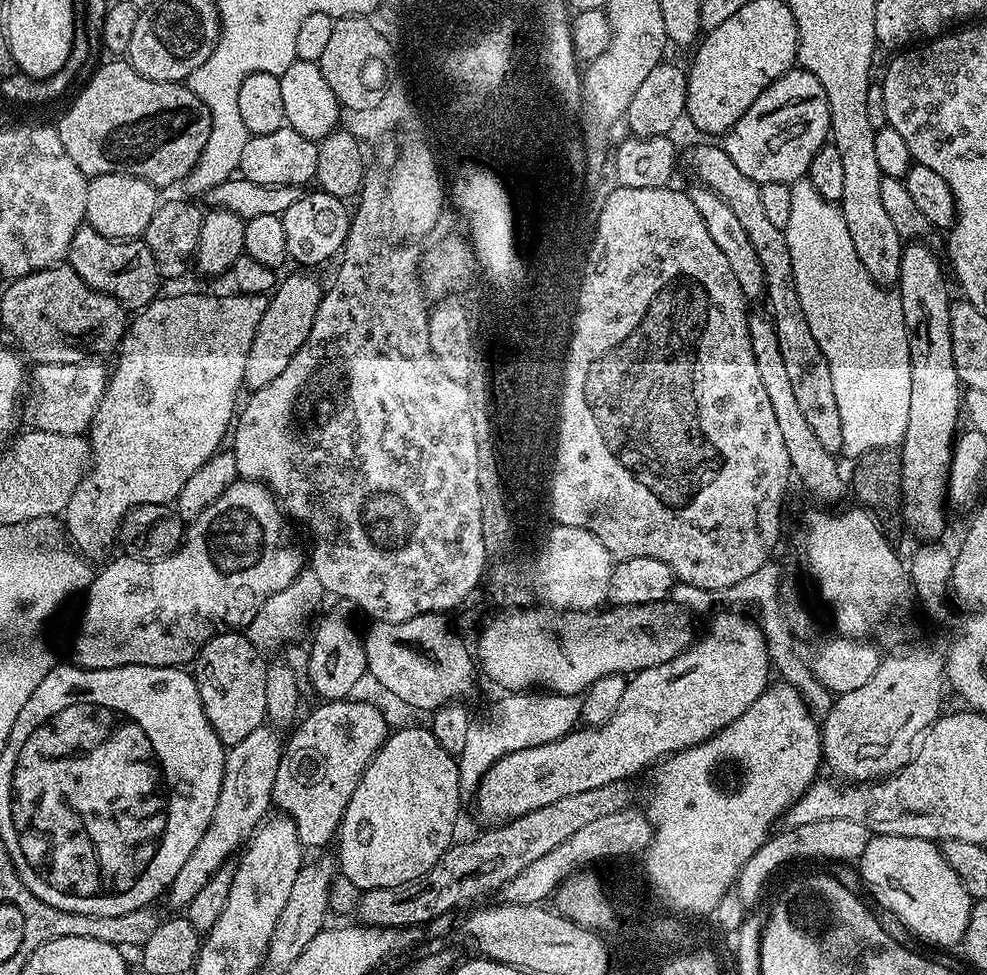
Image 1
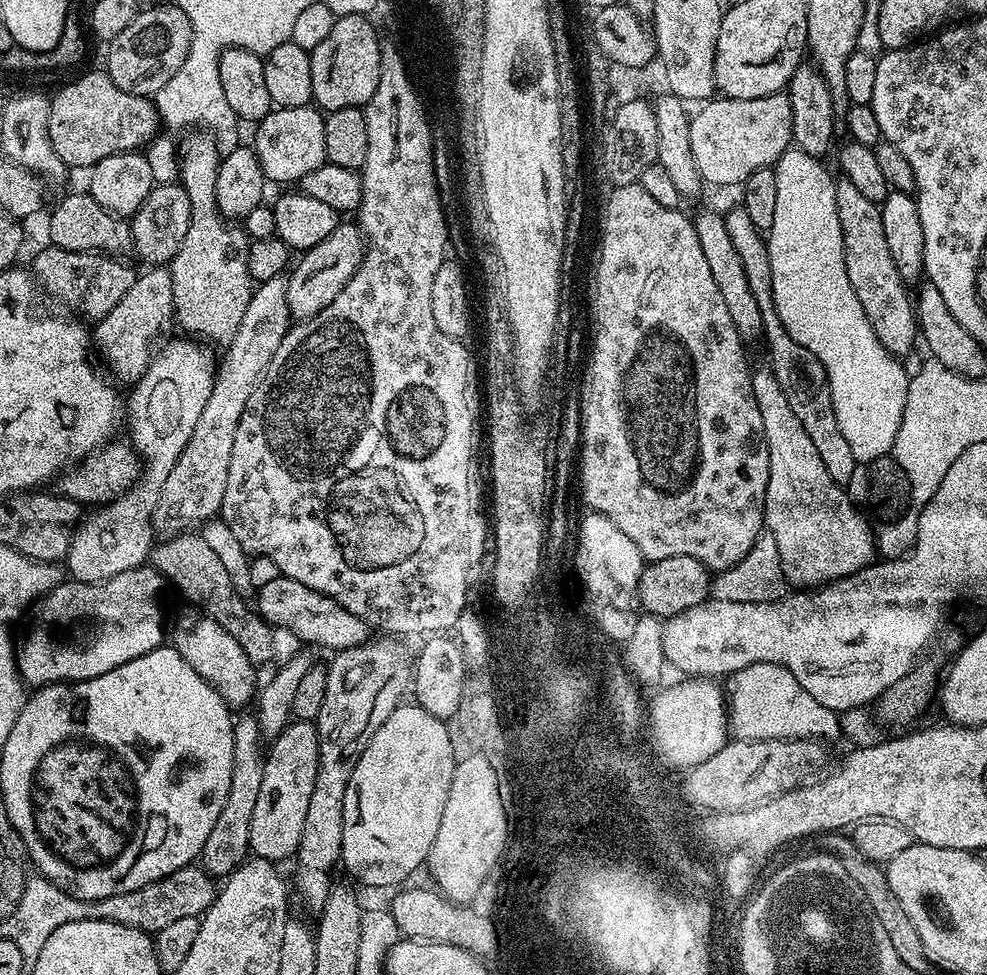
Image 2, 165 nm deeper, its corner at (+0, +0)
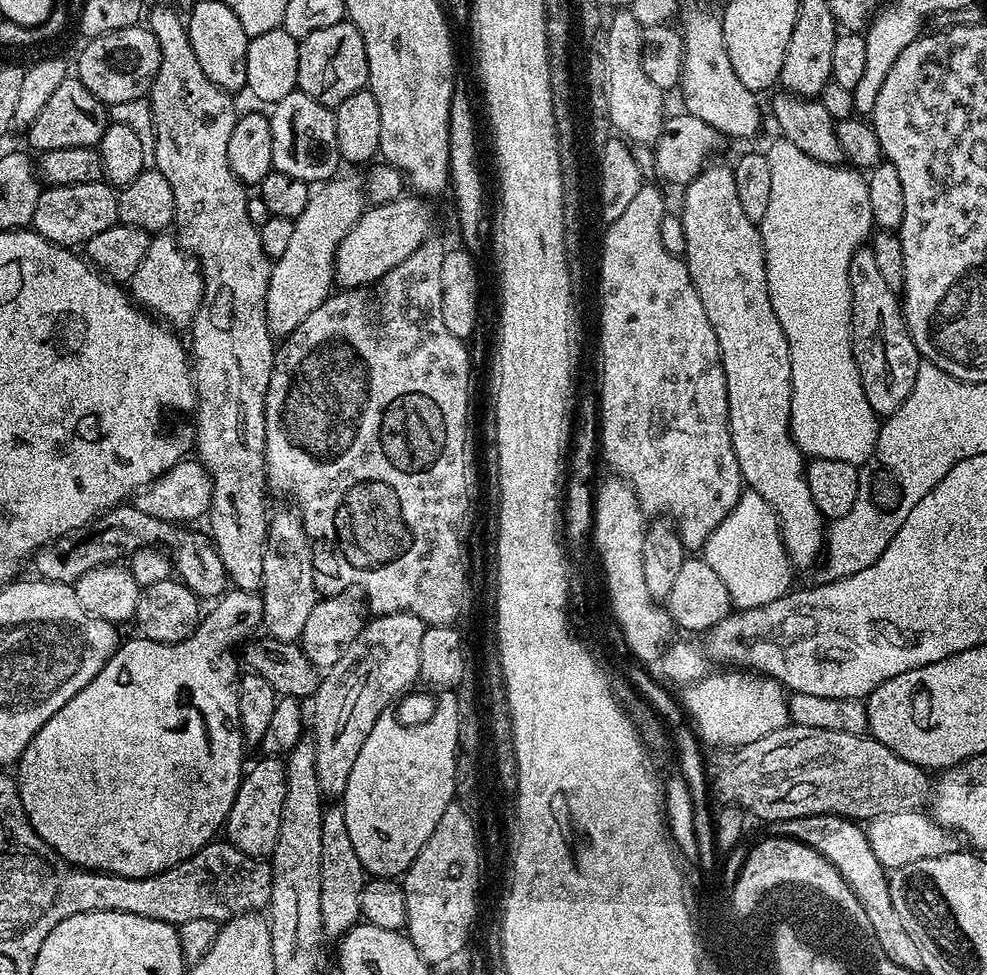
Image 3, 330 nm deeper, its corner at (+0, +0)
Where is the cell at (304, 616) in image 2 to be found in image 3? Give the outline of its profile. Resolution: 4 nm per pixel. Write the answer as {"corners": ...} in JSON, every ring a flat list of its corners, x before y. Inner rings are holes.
{"corners":[[229,587,223,597,217,599,213,604,216,605,213,606,212,613,210,613,209,616,207,613,207,615,201,619,200,624,194,630,192,636,186,638,184,641,178,641,177,644,163,644,162,642,150,641,143,638,135,638,136,640,125,639,123,643,117,647,116,653,104,663,104,669,100,671,85,688,78,690,78,694,74,694,74,698,70,698,70,702,66,702,66,706,62,706,62,710,58,710,58,714,54,714,54,716,42,726,42,730,38,730,38,734,34,734,34,738,30,738,26,750,21,754,18,767,15,769,17,772,14,772,14,779,20,791,22,806,26,810,26,818,30,822,30,826,34,826,34,830,38,834,38,838,42,838,42,842,46,842,58,855,62,858,66,858,72,864,75,864,77,868,91,868,94,872,113,872,119,876,125,876,126,878,146,878,147,876,164,872,168,868,173,868,178,862,190,858,198,850,202,850,206,845,213,843,213,841,217,839,216,831,218,831,219,828,221,831,221,829,225,827,228,815,232,809,232,803,236,797,236,791,240,789,240,782,246,771,246,763,244,764,246,745,244,736,240,732,238,714,238,692,241,673,239,671,232,671,235,670,236,664,238,668,238,649,255,633,252,631,254,631,255,628,259,629,262,625,263,598,259,591,247,592,241,588]]}

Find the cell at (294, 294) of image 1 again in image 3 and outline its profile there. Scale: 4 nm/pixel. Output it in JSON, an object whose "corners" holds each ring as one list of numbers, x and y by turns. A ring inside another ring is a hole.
{"corners":[[405,194,394,202,365,207,364,213,360,215,358,222,354,222,346,238,342,238,336,251,335,283,344,290,363,289,365,286,375,285,376,281,383,278,387,272,394,270,398,262,404,262,406,258,410,258,410,254,414,254,414,250,418,250,418,246,422,246,422,242,429,239,431,232,428,231,432,228,432,212,428,209,428,204,427,199,415,194]]}

